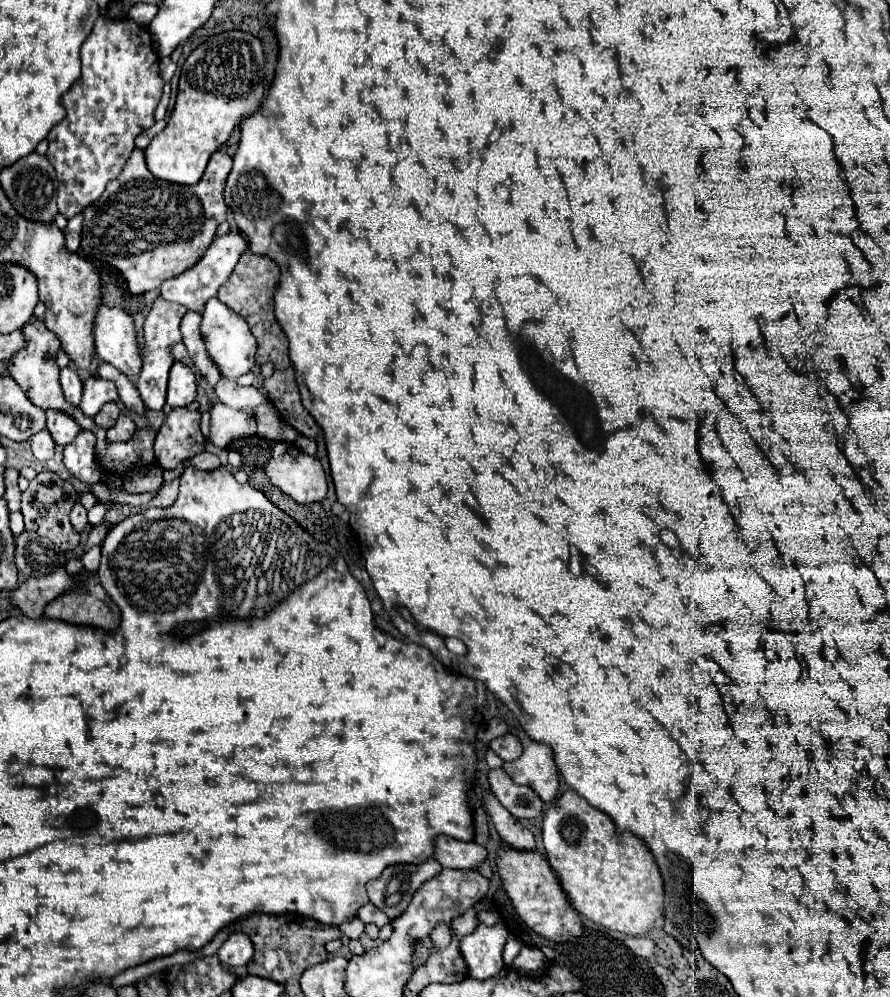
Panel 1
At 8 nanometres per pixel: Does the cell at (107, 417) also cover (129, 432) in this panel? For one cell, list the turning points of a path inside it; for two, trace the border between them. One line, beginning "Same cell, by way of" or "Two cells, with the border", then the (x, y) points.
Two cells, with the border (106, 431), (115, 427), (115, 424), (119, 419), (120, 413)

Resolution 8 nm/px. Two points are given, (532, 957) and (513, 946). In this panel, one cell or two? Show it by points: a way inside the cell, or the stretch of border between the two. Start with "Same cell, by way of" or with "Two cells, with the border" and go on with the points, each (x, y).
Two cells, with the border (512, 965), (513, 960), (519, 955), (519, 952), (524, 948), (524, 946)

